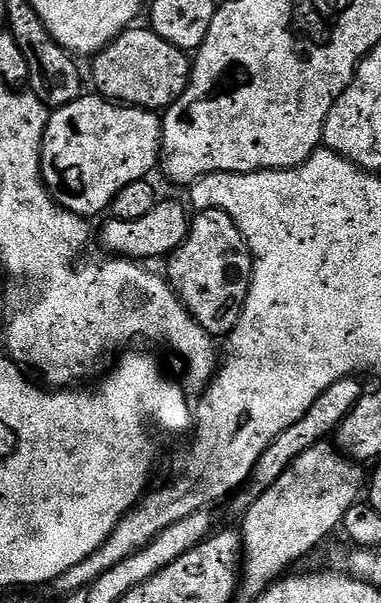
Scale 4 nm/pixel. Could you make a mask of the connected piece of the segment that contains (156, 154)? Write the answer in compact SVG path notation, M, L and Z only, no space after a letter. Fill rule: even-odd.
M82 96L76 98L71 104L66 106L58 106L50 113L49 123L45 129L45 135L41 141L41 178L45 181L45 187L49 193L53 195L53 199L57 205L62 206L65 210L70 210L73 214L79 214L82 218L89 220L92 219L92 214L101 214L110 209L113 204L113 197L118 194L123 188L127 188L127 184L135 184L142 181L154 169L155 171L159 166L159 159L161 156L161 123L162 119L158 117L152 110L147 110L139 106L127 106L118 104L116 102L108 101L100 96Z

